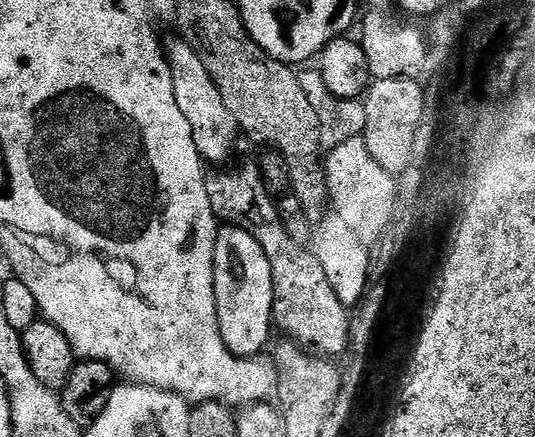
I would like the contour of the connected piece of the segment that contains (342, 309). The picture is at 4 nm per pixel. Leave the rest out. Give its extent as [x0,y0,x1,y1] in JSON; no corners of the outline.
[205,161,350,360]

